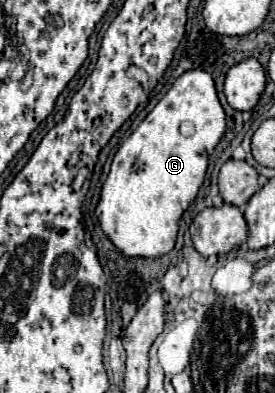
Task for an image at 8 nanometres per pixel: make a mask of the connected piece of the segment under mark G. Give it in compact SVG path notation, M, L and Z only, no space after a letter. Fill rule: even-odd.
M188 70L124 140L96 206L100 228L124 256L158 258L174 248L180 216L194 202L206 176L206 148L216 148L224 132L226 116L212 76Z

